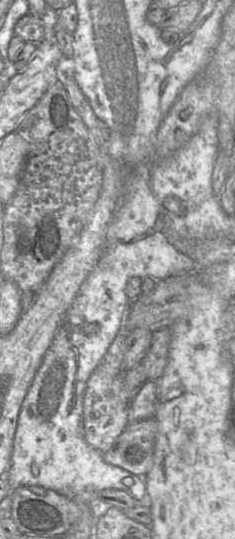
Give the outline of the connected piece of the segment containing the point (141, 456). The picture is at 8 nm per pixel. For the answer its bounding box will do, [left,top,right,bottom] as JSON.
[102,417,156,474]

